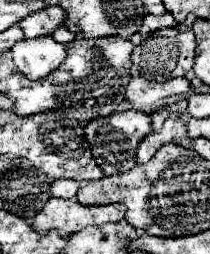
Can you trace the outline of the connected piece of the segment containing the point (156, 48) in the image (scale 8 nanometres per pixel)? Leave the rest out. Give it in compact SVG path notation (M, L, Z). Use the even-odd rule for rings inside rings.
M190 29L180 31L176 37L150 35L132 51L132 63L142 77L166 81L172 77L184 77L194 65L194 33Z

